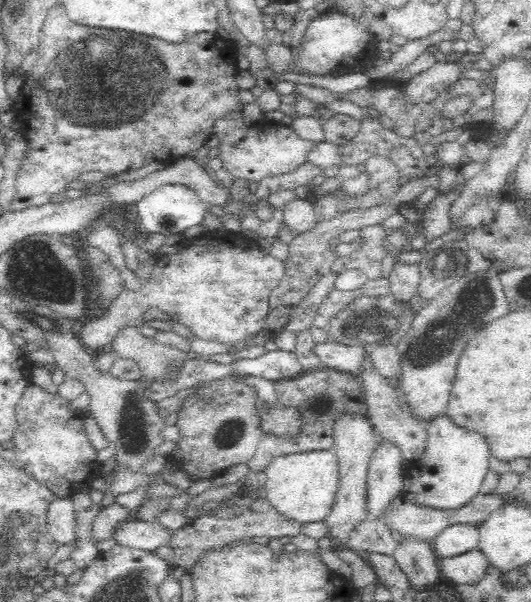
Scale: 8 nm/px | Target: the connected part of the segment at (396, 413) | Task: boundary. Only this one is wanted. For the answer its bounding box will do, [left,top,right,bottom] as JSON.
[360,358,428,465]

